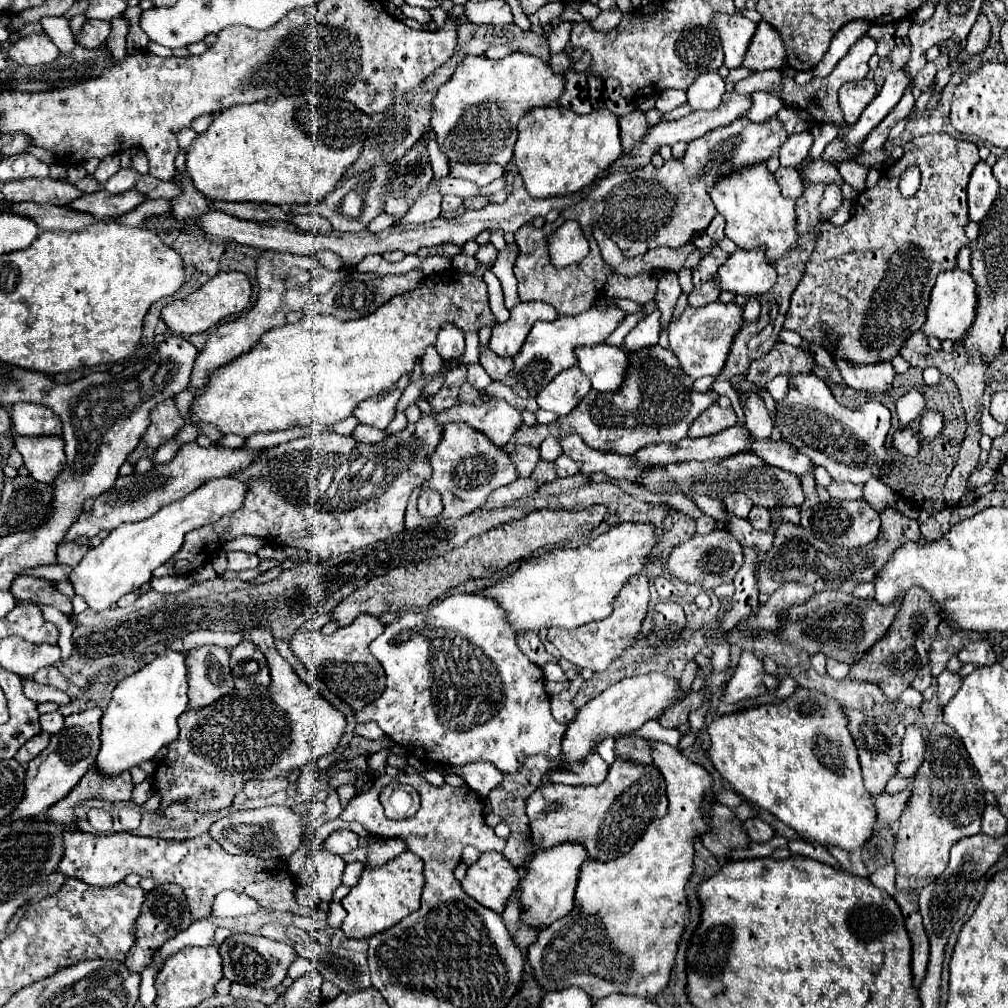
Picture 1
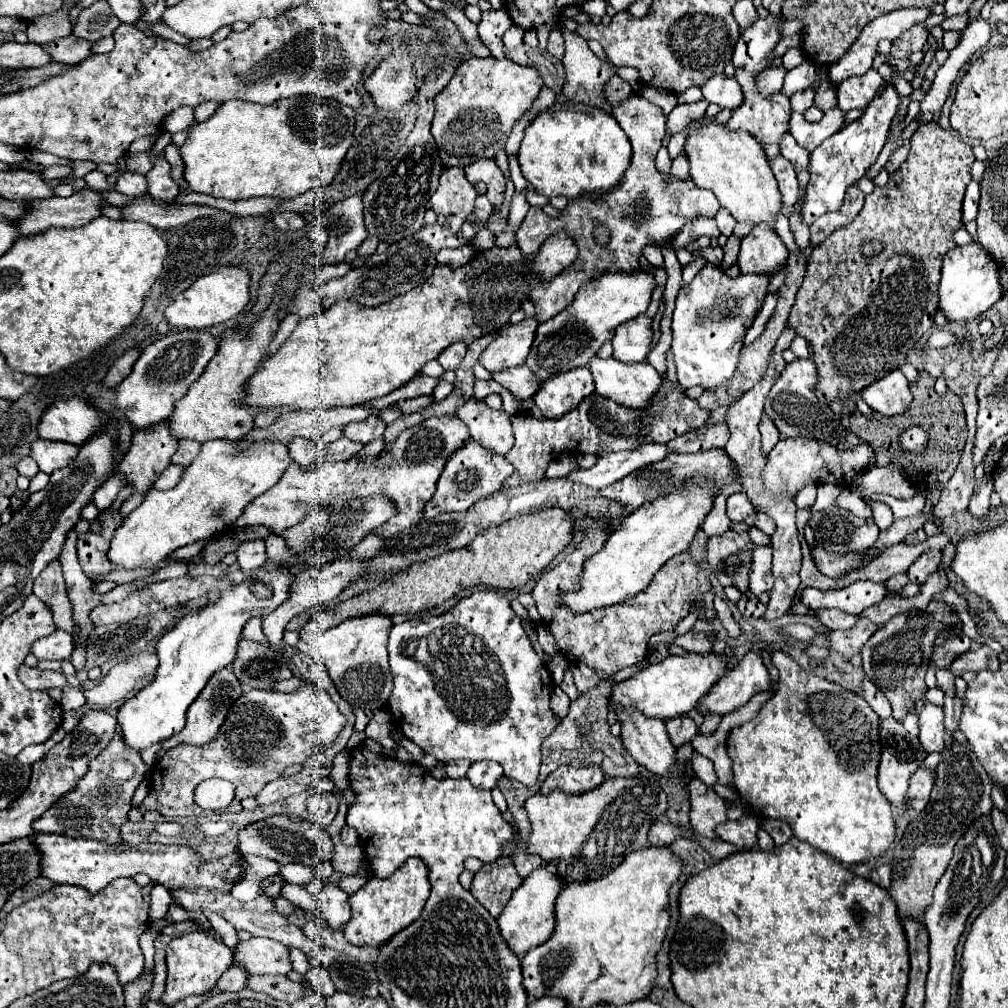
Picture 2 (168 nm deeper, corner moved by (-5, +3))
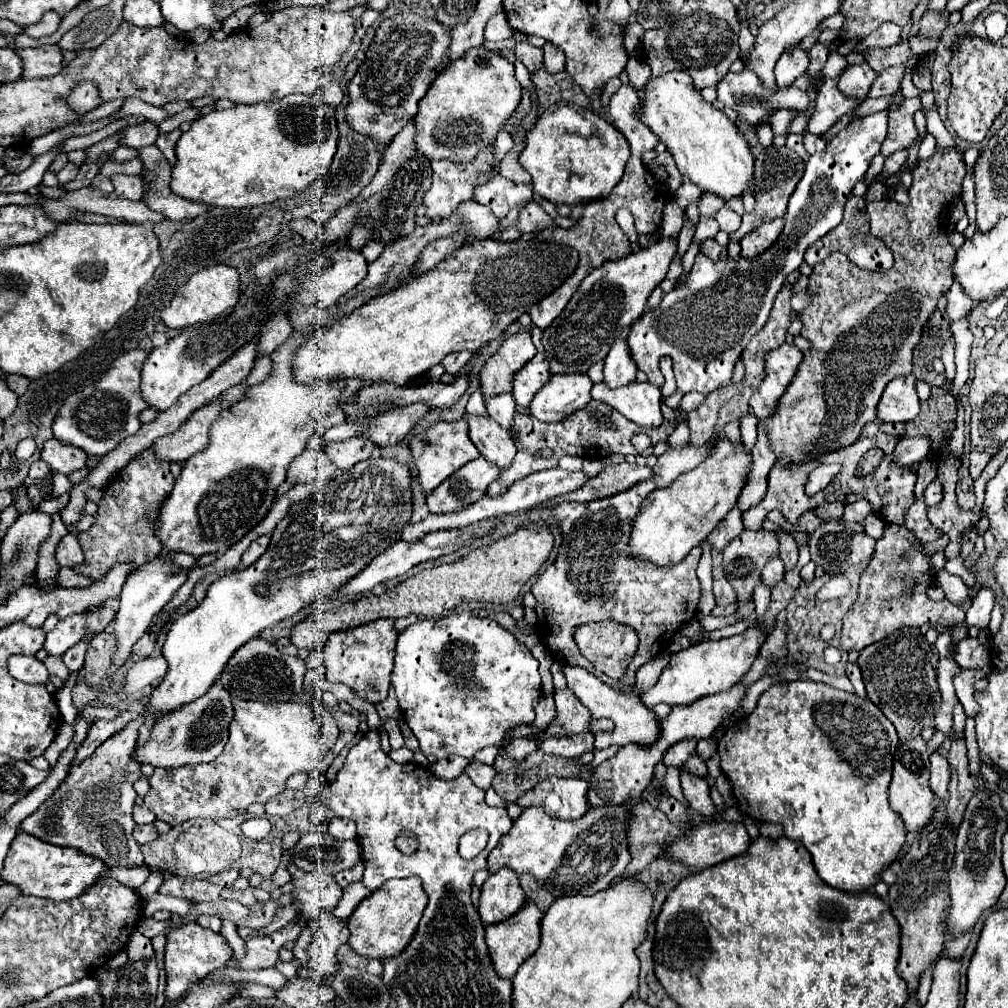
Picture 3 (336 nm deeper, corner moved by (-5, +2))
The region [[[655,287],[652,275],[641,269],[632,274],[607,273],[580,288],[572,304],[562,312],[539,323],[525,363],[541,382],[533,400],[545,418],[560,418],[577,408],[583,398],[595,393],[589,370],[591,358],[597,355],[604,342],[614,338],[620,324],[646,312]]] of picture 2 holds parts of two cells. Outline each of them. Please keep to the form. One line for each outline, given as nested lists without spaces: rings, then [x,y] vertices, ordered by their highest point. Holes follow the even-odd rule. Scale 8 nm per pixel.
[[[638,269],[632,274],[607,273],[580,288],[570,306],[550,320],[539,323],[530,353],[525,359],[526,366],[541,383],[568,370],[589,367],[591,358],[597,355],[604,342],[614,338],[620,324],[646,312],[655,287],[652,275]]]
[[[579,367],[574,370],[568,370],[563,374],[557,374],[555,377],[548,378],[540,385],[533,396],[535,406],[538,406],[545,418],[555,419],[568,414],[583,402],[583,398],[595,393],[595,383],[589,367]]]

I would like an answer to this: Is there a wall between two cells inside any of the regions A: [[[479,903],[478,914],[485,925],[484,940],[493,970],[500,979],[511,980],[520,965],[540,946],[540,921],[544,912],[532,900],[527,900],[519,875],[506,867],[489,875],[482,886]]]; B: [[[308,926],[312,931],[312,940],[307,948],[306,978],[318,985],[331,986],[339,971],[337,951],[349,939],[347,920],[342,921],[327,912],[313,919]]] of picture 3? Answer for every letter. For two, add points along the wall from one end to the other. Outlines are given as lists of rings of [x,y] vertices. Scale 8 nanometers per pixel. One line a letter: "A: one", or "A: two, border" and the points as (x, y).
A: two, border (527, 900), (511, 916), (485, 926)
B: one

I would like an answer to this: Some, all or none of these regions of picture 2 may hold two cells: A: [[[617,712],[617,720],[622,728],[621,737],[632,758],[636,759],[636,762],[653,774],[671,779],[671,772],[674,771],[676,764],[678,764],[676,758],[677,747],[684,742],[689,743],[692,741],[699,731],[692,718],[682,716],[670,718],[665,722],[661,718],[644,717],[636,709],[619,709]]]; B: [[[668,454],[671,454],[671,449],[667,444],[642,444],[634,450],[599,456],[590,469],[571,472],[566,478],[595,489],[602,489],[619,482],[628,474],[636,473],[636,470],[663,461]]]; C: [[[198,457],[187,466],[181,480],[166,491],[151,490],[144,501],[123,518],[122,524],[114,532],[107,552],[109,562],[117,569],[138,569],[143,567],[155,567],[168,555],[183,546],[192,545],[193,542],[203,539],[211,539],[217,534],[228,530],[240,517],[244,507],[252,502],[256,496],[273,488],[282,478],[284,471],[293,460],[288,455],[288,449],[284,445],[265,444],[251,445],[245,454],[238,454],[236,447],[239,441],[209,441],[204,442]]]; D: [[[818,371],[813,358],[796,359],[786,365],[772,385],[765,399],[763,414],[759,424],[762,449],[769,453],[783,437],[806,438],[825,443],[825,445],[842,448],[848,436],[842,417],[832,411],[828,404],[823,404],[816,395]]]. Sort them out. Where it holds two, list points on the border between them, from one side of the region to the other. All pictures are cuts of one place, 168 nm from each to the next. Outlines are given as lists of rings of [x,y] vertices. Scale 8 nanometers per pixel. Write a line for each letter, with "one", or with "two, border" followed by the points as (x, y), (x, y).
A: two, border (665, 722), (665, 732), (676, 747)
B: one
C: one
D: two, border (763, 413), (771, 419), (782, 437)

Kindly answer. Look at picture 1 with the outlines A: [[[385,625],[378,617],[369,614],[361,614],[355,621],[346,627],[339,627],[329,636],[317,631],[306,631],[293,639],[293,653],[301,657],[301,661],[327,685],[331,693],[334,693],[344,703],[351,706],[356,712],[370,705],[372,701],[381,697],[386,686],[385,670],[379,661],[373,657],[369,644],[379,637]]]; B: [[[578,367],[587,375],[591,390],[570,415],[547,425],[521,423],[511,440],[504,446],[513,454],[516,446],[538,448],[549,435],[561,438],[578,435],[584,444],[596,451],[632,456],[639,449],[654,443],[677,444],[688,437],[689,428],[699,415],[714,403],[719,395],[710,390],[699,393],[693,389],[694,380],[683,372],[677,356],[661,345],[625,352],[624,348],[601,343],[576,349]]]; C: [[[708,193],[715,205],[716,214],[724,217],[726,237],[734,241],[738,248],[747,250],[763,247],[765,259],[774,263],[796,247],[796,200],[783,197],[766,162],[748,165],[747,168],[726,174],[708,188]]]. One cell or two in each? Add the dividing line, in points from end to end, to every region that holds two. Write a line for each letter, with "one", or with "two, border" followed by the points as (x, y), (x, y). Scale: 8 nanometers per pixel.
A: one
B: two, border (628, 353), (626, 375), (615, 391), (600, 392), (591, 388)
C: one

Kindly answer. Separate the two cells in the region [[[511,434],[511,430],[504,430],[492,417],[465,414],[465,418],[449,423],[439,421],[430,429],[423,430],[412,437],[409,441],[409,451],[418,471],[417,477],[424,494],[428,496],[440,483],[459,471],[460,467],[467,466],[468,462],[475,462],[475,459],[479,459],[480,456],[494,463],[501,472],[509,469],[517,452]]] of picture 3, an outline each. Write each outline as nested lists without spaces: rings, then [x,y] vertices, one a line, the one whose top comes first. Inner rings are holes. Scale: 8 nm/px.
[[[465,414],[469,436],[481,457],[494,463],[503,472],[509,469],[517,452],[511,430],[504,430],[492,417]]]
[[[465,418],[456,421],[439,421],[430,429],[421,431],[409,441],[409,451],[413,457],[413,463],[418,471],[417,477],[422,485],[425,495],[432,493],[445,479],[451,478],[452,474],[467,466],[468,462],[475,462],[481,456],[469,436],[469,426]]]

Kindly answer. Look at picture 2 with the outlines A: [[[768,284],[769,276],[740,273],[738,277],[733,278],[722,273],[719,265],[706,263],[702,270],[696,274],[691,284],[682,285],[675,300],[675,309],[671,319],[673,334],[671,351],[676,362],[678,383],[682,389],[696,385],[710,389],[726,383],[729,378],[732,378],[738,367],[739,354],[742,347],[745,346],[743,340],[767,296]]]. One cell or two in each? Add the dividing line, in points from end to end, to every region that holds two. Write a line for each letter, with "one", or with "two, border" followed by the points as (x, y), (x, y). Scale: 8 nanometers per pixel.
A: one

